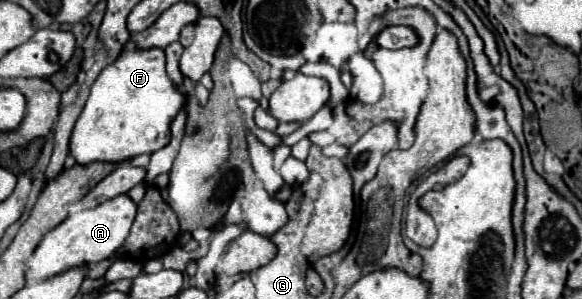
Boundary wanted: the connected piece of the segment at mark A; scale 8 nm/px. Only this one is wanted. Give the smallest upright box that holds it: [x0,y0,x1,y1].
[27,195,137,281]

